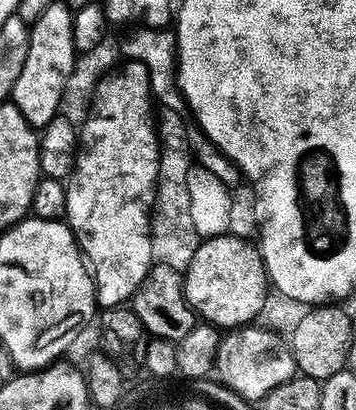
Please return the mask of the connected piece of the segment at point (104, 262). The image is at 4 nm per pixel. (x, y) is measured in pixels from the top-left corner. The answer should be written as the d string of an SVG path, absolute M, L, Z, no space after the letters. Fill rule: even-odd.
M123 60L103 75L95 89L90 113L80 126L78 157L68 178L68 207L65 220L78 240L94 279L97 304L109 311L125 306L148 275L154 261L150 242L150 210L154 204L154 184L158 178L158 130L156 105L150 92L148 67L139 61Z

